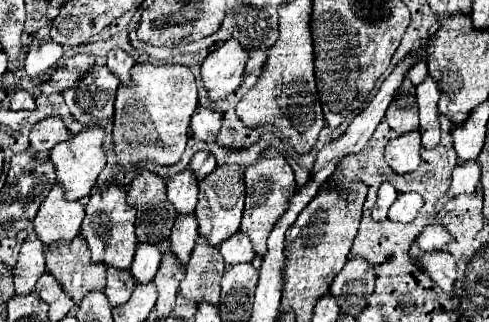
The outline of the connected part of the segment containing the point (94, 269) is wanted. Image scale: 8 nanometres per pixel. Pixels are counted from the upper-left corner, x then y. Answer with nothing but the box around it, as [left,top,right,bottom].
[46,234,106,304]

